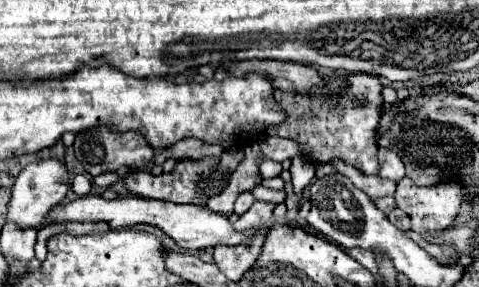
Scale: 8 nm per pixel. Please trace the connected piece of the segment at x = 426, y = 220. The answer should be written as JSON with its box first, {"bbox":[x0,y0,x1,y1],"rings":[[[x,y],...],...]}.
{"bbox":[395,177,463,237],"rings":[[[403,177],[397,181],[395,201],[397,201],[399,209],[409,213],[413,231],[419,233],[421,237],[425,237],[429,233],[443,231],[445,227],[449,227],[455,221],[461,201],[463,201],[463,191],[459,189],[459,181],[447,181],[447,183],[439,183],[439,185],[431,185],[431,187],[417,187],[417,185],[413,185],[413,181],[409,177]]]}

